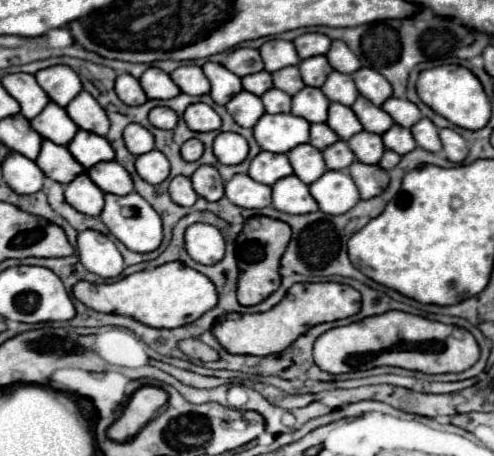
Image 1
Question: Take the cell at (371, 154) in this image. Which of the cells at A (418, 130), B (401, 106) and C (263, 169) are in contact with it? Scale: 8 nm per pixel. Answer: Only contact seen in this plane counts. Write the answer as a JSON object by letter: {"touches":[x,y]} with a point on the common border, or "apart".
{"A":"apart","B":"apart","C":"apart"}

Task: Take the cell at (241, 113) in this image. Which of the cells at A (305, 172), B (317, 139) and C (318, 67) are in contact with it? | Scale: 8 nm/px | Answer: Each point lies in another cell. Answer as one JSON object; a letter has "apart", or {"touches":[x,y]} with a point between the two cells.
{"A":"apart","B":"apart","C":"apart"}

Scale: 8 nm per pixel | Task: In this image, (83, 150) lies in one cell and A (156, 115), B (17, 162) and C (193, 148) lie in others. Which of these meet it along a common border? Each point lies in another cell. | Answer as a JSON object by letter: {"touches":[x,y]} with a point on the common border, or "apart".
{"A":"apart","B":"apart","C":"apart"}

